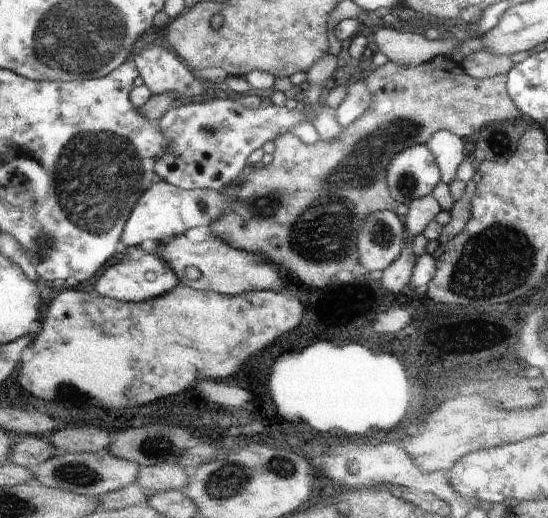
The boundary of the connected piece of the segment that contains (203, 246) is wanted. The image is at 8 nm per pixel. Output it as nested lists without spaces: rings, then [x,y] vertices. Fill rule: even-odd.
[[[183,234],[162,243],[157,249],[157,254],[162,256],[177,272],[179,284],[195,290],[236,295],[252,290],[271,290],[271,288],[279,288],[279,284],[281,284],[277,270],[269,262],[263,260],[265,256],[251,254],[251,252],[231,246],[227,242],[205,240],[194,243],[192,239],[188,239]],[[249,254],[254,256],[252,260],[249,258]]]

